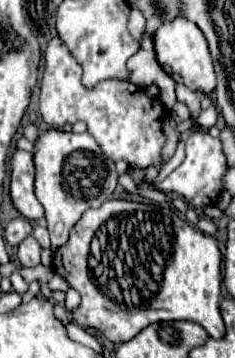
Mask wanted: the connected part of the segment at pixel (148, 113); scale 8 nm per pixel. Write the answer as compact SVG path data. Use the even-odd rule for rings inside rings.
M54 37L46 51L44 51L44 75L42 75L42 85L40 85L40 113L44 117L44 121L54 127L54 129L64 129L72 123L76 123L78 119L86 121L88 125L88 133L98 141L98 145L102 147L102 151L112 159L124 159L128 165L138 165L138 167L150 167L154 163L160 163L160 149L166 141L164 133L162 133L162 119L164 119L164 109L162 105L154 99L148 99L144 89L128 83L128 81L118 81L118 79L106 79L96 83L96 87L86 89L82 85L82 67L74 61L74 57L70 55L70 51L64 47L64 43Z

